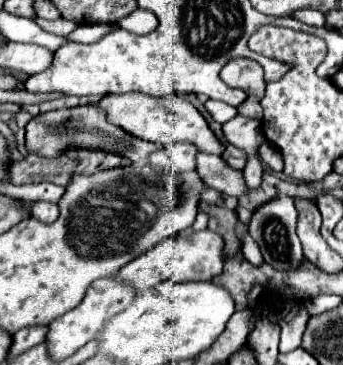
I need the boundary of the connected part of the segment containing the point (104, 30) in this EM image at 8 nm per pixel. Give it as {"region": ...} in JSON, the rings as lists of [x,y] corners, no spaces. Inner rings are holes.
{"region":[[[87,24],[87,26],[79,26],[75,32],[71,32],[67,38],[73,42],[83,42],[83,44],[93,44],[99,42],[103,36],[107,36],[109,32],[117,30],[117,24]]]}

